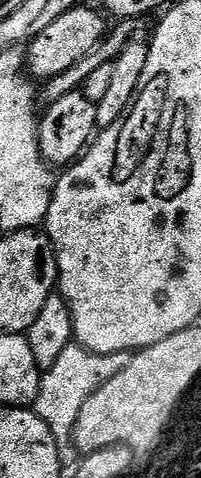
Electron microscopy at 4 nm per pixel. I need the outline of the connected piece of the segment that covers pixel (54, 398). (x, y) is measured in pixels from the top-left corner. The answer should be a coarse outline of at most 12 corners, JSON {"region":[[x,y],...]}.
{"region":[[71,342],[44,369],[31,408],[58,445],[83,402],[123,370],[124,352]]}

